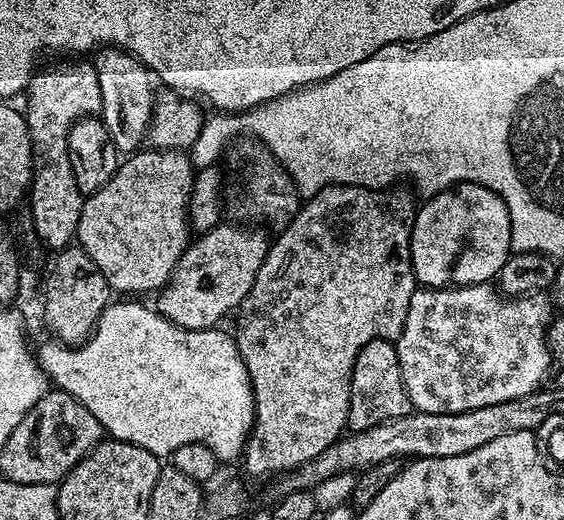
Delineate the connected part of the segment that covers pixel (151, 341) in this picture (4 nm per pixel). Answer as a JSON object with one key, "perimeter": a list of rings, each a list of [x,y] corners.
{"perimeter":[[[132,298],[118,300],[109,303],[108,307],[102,310],[102,314],[96,319],[95,328],[92,329],[92,335],[83,344],[79,346],[61,344],[55,338],[48,338],[48,341],[41,346],[40,352],[38,348],[38,363],[44,375],[59,391],[70,394],[78,402],[82,402],[82,406],[86,406],[86,410],[90,410],[90,414],[98,418],[98,422],[111,439],[142,446],[142,450],[150,450],[150,454],[161,458],[171,457],[172,452],[178,450],[178,446],[186,446],[186,442],[198,442],[209,448],[215,454],[217,461],[239,461],[244,455],[244,443],[248,441],[248,434],[252,430],[252,384],[248,381],[248,371],[238,354],[235,339],[229,333],[227,336],[226,333],[220,332],[219,327],[206,330],[179,328],[178,325],[161,316],[155,307],[148,305],[147,308],[144,304],[135,304],[132,301],[135,299]]]}

